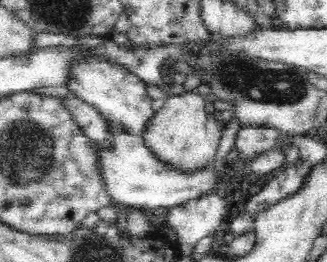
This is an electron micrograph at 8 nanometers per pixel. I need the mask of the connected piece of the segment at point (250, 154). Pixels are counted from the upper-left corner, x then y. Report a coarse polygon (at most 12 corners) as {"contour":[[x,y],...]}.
{"contour":[[244,127],[235,138],[242,160],[270,150],[283,134]]}

